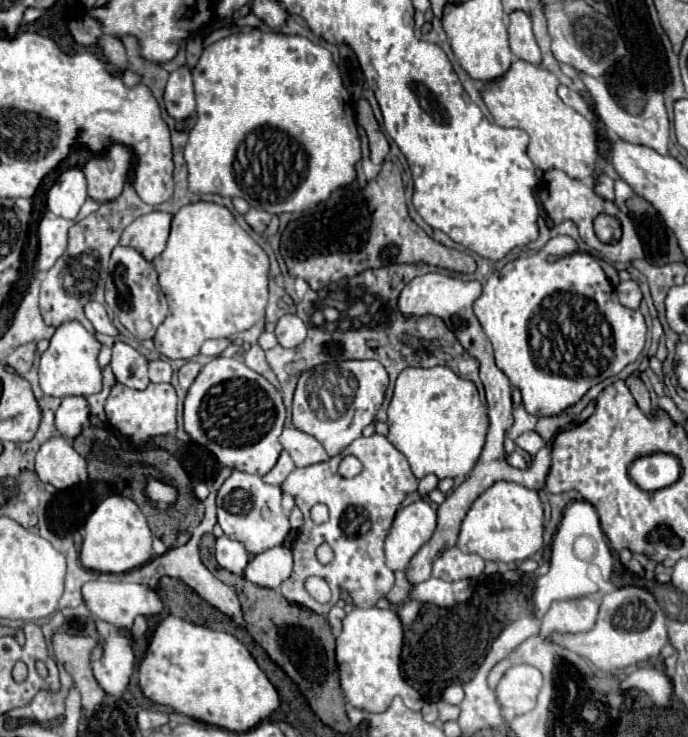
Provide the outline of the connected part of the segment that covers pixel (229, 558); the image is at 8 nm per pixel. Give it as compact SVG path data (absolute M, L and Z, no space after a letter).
M227 536L217 538L217 550L215 550L215 558L217 564L237 576L243 574L247 562L249 562L249 554L243 548L243 544L239 544L237 540L229 540Z

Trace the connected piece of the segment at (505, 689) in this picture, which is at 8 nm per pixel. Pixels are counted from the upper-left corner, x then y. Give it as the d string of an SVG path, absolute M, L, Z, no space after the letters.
M517 664L505 670L495 694L503 708L511 708L515 714L525 714L535 708L541 684L543 678L537 668Z

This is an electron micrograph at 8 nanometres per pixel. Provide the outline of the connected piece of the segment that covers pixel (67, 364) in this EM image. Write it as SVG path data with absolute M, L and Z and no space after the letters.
M65 322L61 324L53 338L49 348L41 354L39 362L39 384L41 390L47 396L91 396L101 390L101 370L97 364L101 344L99 340L87 332L79 322Z

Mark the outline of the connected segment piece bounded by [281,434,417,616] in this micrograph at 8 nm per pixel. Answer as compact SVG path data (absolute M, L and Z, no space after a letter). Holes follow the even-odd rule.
M373 434L369 438L357 438L351 442L339 456L329 458L327 462L295 468L291 476L281 484L281 488L295 498L295 504L305 516L305 524L297 536L295 544L295 568L291 570L289 580L281 584L281 594L295 604L301 604L317 614L327 614L331 606L337 604L339 590L347 590L353 598L353 604L359 608L371 608L393 588L393 572L385 566L383 542L391 528L393 516L405 496L417 490L417 478L413 476L405 456L381 434ZM345 456L355 456L363 464L363 472L355 478L343 478L337 472L339 462ZM313 504L327 504L329 506L329 522L313 524L309 518L309 510ZM321 542L329 542L333 548L333 562L321 566L315 558L315 550ZM309 576L319 576L327 580L329 588L333 590L333 598L329 604L317 604L307 596L305 580Z

